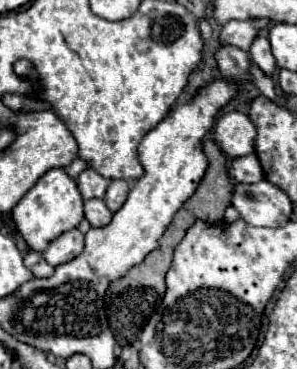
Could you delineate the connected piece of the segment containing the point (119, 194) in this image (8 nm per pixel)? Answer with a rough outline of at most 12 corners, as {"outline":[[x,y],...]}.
{"outline":[[110,181],[104,203],[112,213],[128,197],[126,181]]}

